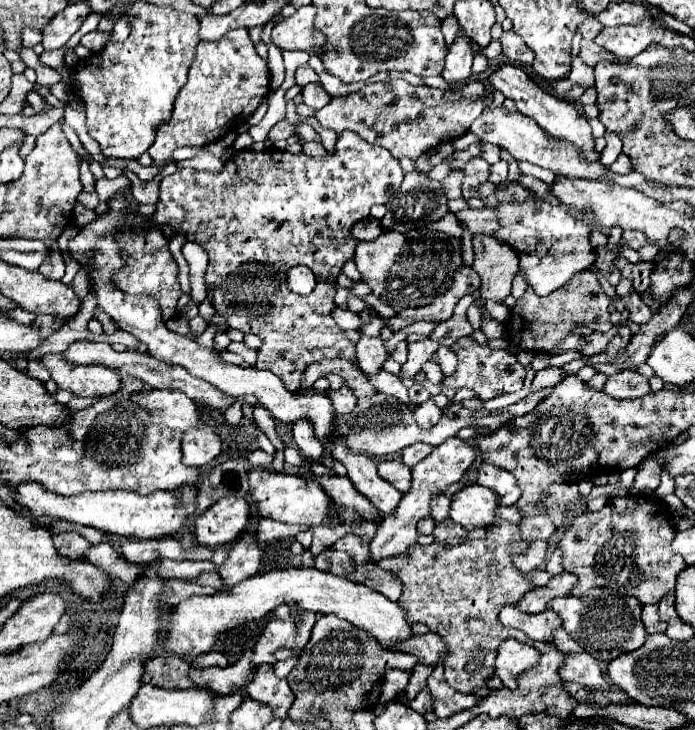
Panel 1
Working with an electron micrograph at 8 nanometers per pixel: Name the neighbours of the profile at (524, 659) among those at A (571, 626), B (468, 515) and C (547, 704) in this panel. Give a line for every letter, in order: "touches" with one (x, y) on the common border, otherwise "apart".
A: apart
B: apart
C: touches (528, 669)

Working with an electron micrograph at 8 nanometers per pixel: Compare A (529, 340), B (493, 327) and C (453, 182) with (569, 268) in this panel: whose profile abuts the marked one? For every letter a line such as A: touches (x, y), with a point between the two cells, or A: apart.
A: touches (558, 287)
B: apart
C: apart

